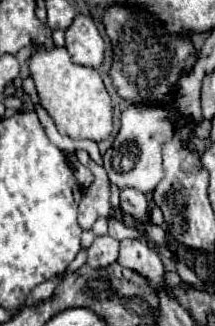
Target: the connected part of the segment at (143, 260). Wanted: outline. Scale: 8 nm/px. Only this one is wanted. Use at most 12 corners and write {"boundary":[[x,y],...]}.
{"boundary":[[121,240],[117,262],[153,286],[165,268],[145,242]]}

